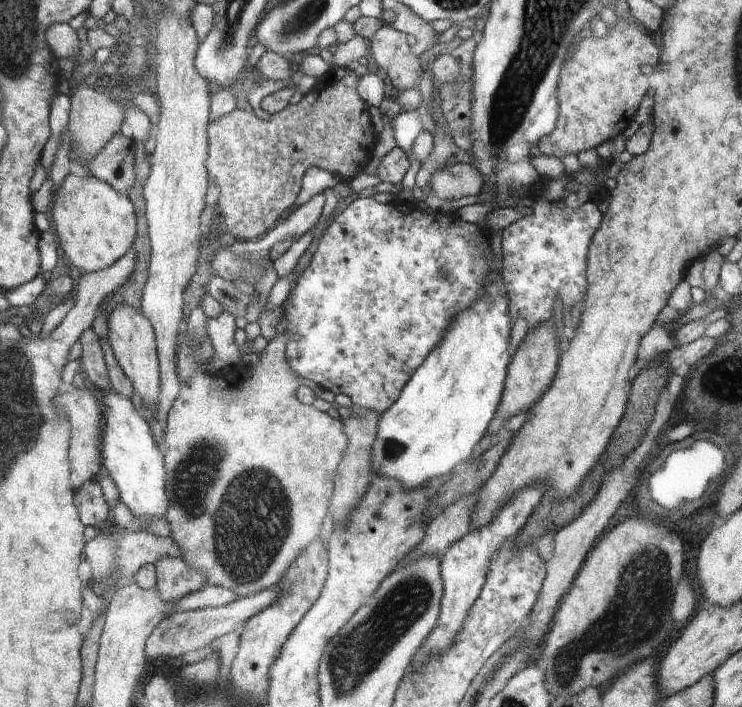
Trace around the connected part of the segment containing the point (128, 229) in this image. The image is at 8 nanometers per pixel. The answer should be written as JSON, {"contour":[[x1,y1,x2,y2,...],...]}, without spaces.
{"contour":[[73,168,55,194,53,201,55,203,53,220,66,257,68,261,84,272,95,273,110,268,133,248,137,236,137,213,134,201,114,188,113,184,107,183,96,175,90,175,78,168]]}

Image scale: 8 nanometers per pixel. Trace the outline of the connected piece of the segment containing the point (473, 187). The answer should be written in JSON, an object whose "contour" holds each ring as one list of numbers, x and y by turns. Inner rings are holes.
{"contour":[[470,163,449,164,437,170,431,181,432,195,443,200,454,200,464,196,477,196,483,191,481,175]]}

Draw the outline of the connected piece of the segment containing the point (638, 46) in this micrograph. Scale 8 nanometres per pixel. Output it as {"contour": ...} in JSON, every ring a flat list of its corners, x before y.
{"contour":[[618,19,618,24,612,27,608,24,609,36,599,38,588,37,578,47,573,47,572,54,566,60,566,68,562,67,562,84,557,86,557,96,562,96,562,120,557,120,558,128,552,134,537,144,540,152,546,156,564,158,566,154,580,154,582,150,597,148,602,143,610,142,624,134,624,130,634,122,636,110,648,92,648,80,642,74,640,66,647,62,650,66,659,62,660,50,654,46,652,38,644,32,644,28,636,24,624,24]]}

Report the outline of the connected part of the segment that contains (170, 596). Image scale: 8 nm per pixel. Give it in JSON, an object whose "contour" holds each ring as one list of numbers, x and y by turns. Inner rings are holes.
{"contour":[[163,556,155,564,158,594,162,600,178,601,203,588,206,577,190,568,180,557]]}

